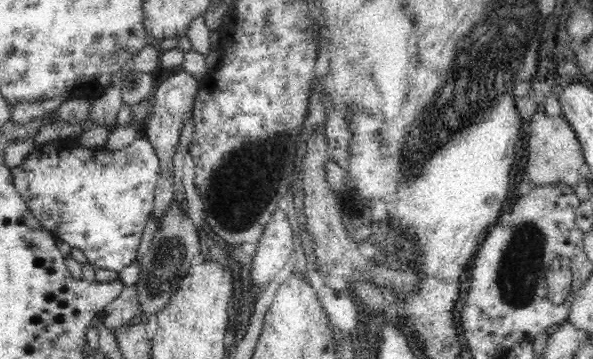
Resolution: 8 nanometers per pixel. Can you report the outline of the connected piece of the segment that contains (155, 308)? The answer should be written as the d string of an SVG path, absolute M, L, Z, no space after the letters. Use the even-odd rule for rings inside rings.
M172 200L170 208L166 210L159 220L152 236L152 244L146 252L146 256L142 258L140 272L138 280L135 282L136 292L138 292L139 314L145 315L145 318L151 322L147 322L147 325L153 324L153 319L158 311L162 311L164 306L167 306L167 302L172 299L175 294L175 290L178 290L179 282L188 274L188 270L192 266L202 262L202 255L200 254L200 240L198 240L198 234L194 230L194 224L192 224L192 218L189 217L188 208L181 209L175 200Z

